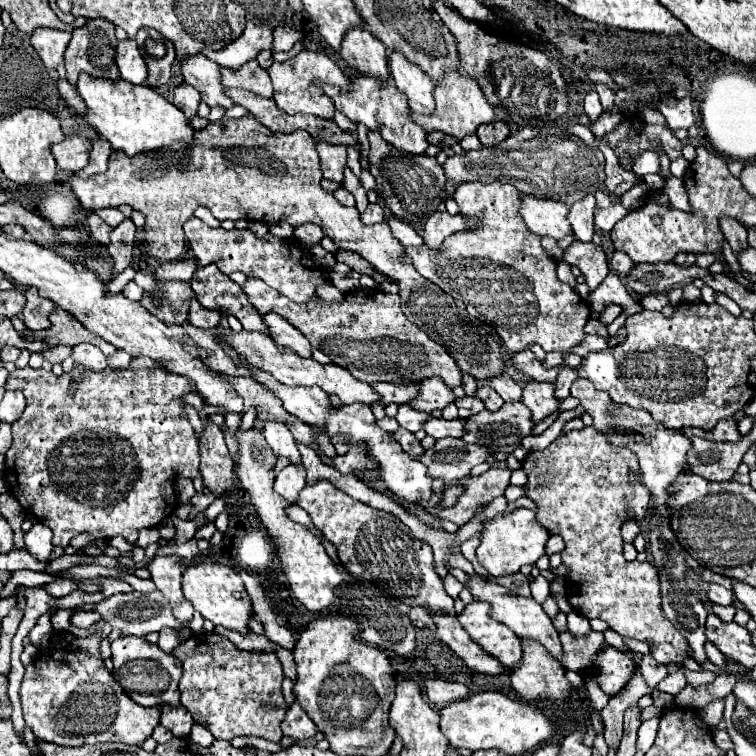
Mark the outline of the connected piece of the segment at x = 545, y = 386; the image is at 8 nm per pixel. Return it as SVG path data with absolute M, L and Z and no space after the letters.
M530 382L524 388L522 404L532 412L534 424L542 422L546 416L550 416L558 410L560 402L554 398L552 388L554 388L554 384L550 384L550 382Z

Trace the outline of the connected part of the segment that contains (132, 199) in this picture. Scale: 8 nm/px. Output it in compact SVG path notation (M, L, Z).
M246 114L236 120L222 118L210 122L204 130L196 130L196 144L192 144L192 148L164 148L164 152L146 152L144 156L112 152L104 174L86 180L72 176L68 184L84 210L92 212L128 204L142 212L146 216L144 232L150 252L164 262L174 262L182 256L182 226L192 218L198 206L206 206L218 220L246 218L264 224L284 220L292 226L314 222L338 248L358 252L378 274L384 274L398 284L406 318L442 344L462 374L470 374L484 382L504 374L508 370L508 354L500 340L488 330L480 330L480 324L474 324L472 320L466 320L464 324L464 316L458 312L454 298L416 272L410 256L406 256L404 246L392 236L386 222L374 226L362 224L358 210L346 208L334 200L332 193L320 188L320 180L322 168L316 142L308 132L272 132L252 114Z

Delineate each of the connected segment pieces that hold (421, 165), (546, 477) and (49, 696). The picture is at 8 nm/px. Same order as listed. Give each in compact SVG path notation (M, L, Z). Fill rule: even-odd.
M368 132L370 140L370 172L376 178L376 188L380 196L384 198L386 208L400 218L402 222L420 228L424 220L428 220L430 214L442 212L446 202L446 190L444 190L444 170L436 162L436 158L430 156L416 156L406 154L388 144L378 132Z
M596 428L574 430L568 434L558 436L546 450L528 452L522 468L528 474L528 498L538 504L536 520L550 532L562 536L566 548L560 552L562 564L568 568L566 574L566 596L572 608L586 616L586 618L600 618L610 624L612 630L620 632L626 638L634 640L650 640L652 642L652 656L660 664L668 662L682 662L688 652L688 644L684 636L664 618L660 610L660 584L658 572L650 562L640 564L638 560L626 562L622 556L622 534L620 528L624 522L634 520L640 522L648 508L650 492L644 486L632 486L628 482L628 472L636 470L638 460L632 452L624 448L614 448L608 444L606 436L600 434Z
M100 632L78 638L76 642L78 646L50 640L48 646L38 650L32 664L26 666L20 686L26 726L32 728L38 740L54 742L58 746L104 742L140 746L160 724L160 710L136 704L116 682L110 682L110 672L100 658Z

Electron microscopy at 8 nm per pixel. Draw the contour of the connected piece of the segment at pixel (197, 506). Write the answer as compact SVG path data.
M206 494L206 496L194 496L190 502L194 504L194 510L190 512L190 516L188 516L188 518L194 518L200 510L206 510L206 508L214 502L214 498L212 498L210 494Z

